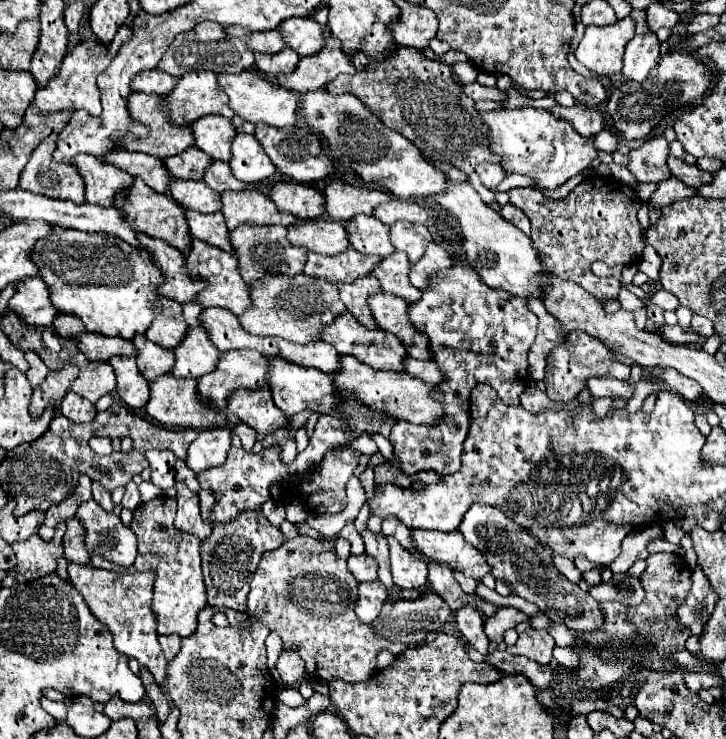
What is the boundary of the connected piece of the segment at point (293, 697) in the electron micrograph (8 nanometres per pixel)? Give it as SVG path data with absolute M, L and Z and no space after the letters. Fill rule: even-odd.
M284 688L282 694L280 694L280 700L282 700L284 704L292 706L292 708L304 704L304 698L302 698L302 694L300 694L296 688Z

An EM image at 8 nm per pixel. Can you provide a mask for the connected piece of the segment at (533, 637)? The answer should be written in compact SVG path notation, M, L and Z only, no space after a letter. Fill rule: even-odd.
M528 630L518 636L518 642L508 648L514 656L526 656L538 664L550 664L552 650L554 650L554 638L546 630Z

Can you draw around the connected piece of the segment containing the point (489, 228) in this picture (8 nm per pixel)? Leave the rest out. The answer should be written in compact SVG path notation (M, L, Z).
M446 180L448 188L444 194L434 194L432 198L450 214L458 220L460 224L460 236L462 236L462 248L466 252L466 260L470 266L480 274L480 278L492 286L492 288L502 288L514 296L526 298L526 296L540 296L540 288L536 282L530 286L530 276L536 274L546 274L538 260L538 252L532 248L532 242L528 236L518 232L518 228L512 228L510 222L502 220L502 216L494 210L488 208L478 196L478 192L472 188L468 180L456 182L456 180Z

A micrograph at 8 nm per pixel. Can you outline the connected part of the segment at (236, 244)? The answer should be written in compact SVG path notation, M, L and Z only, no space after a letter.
M242 224L230 232L230 244L238 256L238 270L246 284L266 274L300 274L306 262L306 248L296 248L286 240L284 226L250 226Z

